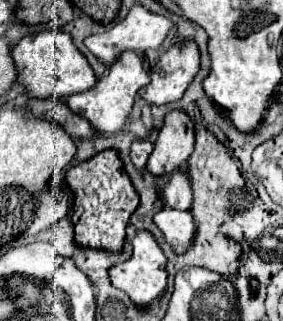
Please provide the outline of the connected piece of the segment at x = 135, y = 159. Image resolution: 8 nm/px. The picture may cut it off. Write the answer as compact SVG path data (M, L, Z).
M135 140L135 142L131 144L131 148L129 148L129 156L131 156L133 166L135 166L139 172L145 170L145 162L147 162L151 150L153 150L153 144L147 142L147 140Z

